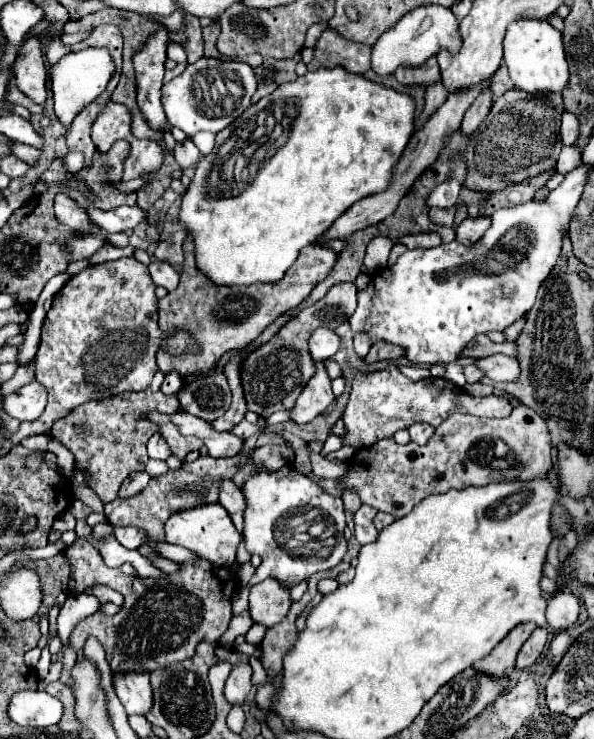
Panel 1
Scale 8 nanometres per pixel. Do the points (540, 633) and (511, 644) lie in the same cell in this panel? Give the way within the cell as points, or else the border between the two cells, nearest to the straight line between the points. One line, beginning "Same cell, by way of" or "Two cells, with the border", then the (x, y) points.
Two cells, with the border (513, 668), (516, 663), (518, 652), (521, 650), (523, 643), (525, 643), (525, 641), (529, 638), (529, 635), (531, 635), (531, 633), (538, 626)

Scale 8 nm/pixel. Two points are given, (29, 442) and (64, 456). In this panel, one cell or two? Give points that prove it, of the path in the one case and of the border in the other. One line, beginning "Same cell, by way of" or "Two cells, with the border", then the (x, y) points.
Two cells, with the border (47, 452), (47, 445), (49, 445), (49, 437), (52, 436)

